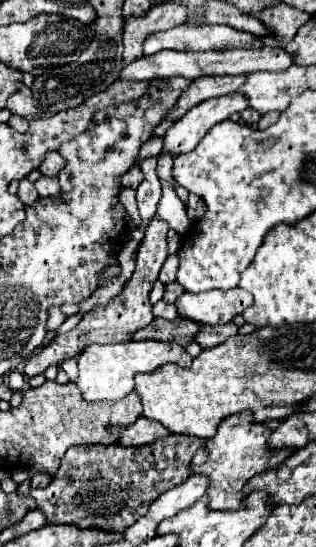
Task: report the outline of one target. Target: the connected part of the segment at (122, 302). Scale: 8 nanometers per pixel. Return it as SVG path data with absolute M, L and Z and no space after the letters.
M154 216L150 220L150 224L146 226L146 232L144 232L146 236L144 236L144 240L142 240L142 244L138 248L138 260L136 260L134 276L124 286L122 294L118 294L106 306L98 306L92 312L88 312L84 316L84 320L74 330L70 330L66 334L58 334L48 346L44 346L38 354L34 354L28 360L28 364L24 366L24 374L26 376L44 374L48 366L60 366L64 360L76 358L90 344L118 344L118 342L128 342L128 340L132 340L132 336L134 336L136 330L148 326L154 320L154 316L152 316L152 304L150 304L148 296L150 296L152 284L158 278L158 272L160 272L164 260L168 258L166 232L168 232L168 222L164 222L162 218Z

